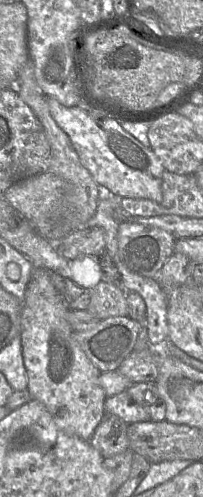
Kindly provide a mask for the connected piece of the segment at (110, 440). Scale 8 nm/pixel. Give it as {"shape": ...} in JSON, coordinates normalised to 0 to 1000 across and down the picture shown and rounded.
{"shape":[[[517,831],[438,889],[512,922],[591,913],[635,903],[626,857],[586,839]]]}

